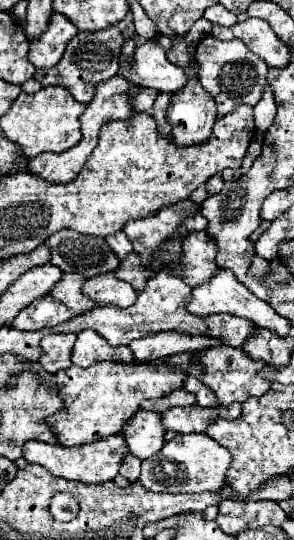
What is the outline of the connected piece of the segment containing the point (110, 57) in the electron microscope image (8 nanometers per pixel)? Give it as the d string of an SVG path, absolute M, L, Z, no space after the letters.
M108 26L104 30L98 32L78 32L66 46L66 52L62 56L62 60L52 66L52 68L40 68L36 70L36 80L42 86L64 86L66 90L70 90L70 94L76 98L76 102L90 102L92 100L92 90L96 86L96 82L108 80L118 72L118 54L120 54L120 46L122 46L124 38L122 32L116 26Z

